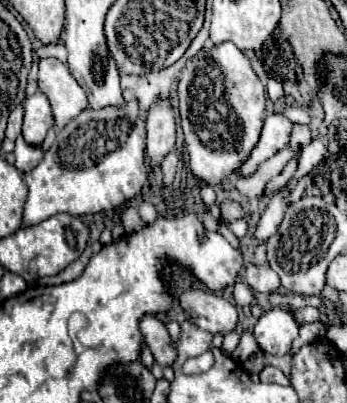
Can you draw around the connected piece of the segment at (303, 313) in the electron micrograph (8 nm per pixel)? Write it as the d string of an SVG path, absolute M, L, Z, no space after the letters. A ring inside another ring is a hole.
M315 307L289 309L289 311L295 315L295 319L297 319L297 321L307 321L307 323L311 323L311 321L321 321L321 317L319 317L319 309L315 309Z

